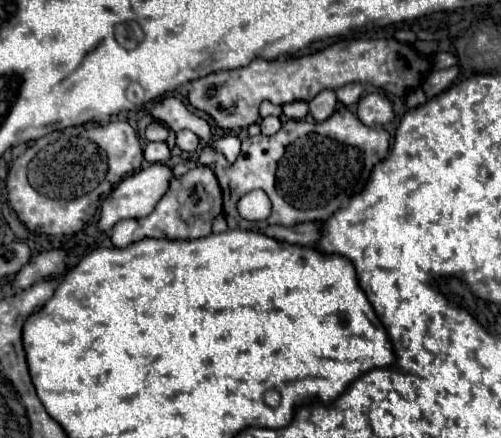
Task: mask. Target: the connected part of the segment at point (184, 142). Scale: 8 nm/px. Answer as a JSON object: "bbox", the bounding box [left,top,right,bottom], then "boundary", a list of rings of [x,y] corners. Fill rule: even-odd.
{"bbox":[176,131,200,153],"boundary":[[[178,131],[176,133],[176,145],[182,149],[182,151],[188,151],[188,153],[194,153],[200,145],[200,139],[198,135],[194,135],[192,131]]]}

